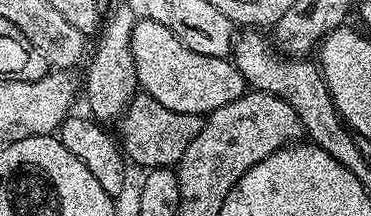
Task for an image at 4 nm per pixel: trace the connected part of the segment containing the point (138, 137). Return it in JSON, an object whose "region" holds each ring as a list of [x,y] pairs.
{"region":[[[136,93],[118,116],[117,143],[122,154],[130,162],[132,159],[137,166],[143,167],[142,169],[174,168],[185,153],[185,149],[189,149],[189,141],[193,141],[193,137],[197,137],[197,133],[201,133],[203,121],[204,116],[177,113],[173,109],[165,109],[165,105],[161,105],[161,101],[142,93]]]}

